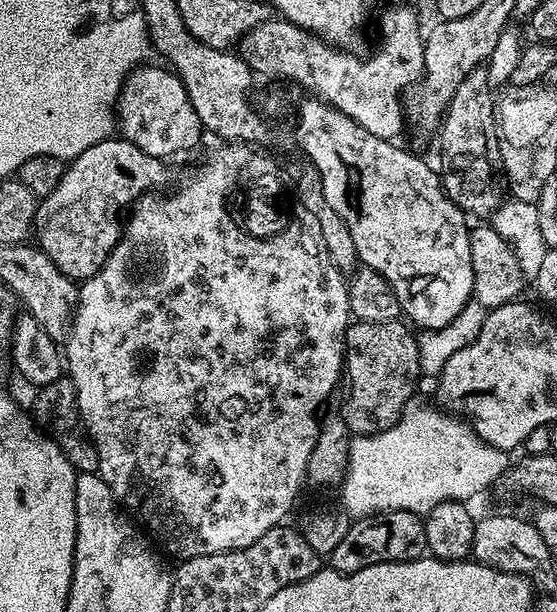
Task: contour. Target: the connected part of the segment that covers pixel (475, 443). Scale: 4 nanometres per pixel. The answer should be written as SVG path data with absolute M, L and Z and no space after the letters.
M413 401L405 406L403 416L390 429L377 435L357 435L348 444L348 471L338 488L344 502L342 511L353 520L377 515L379 511L409 511L421 517L442 501L472 501L479 491L495 484L509 470L509 452L491 447L463 419L435 406Z

